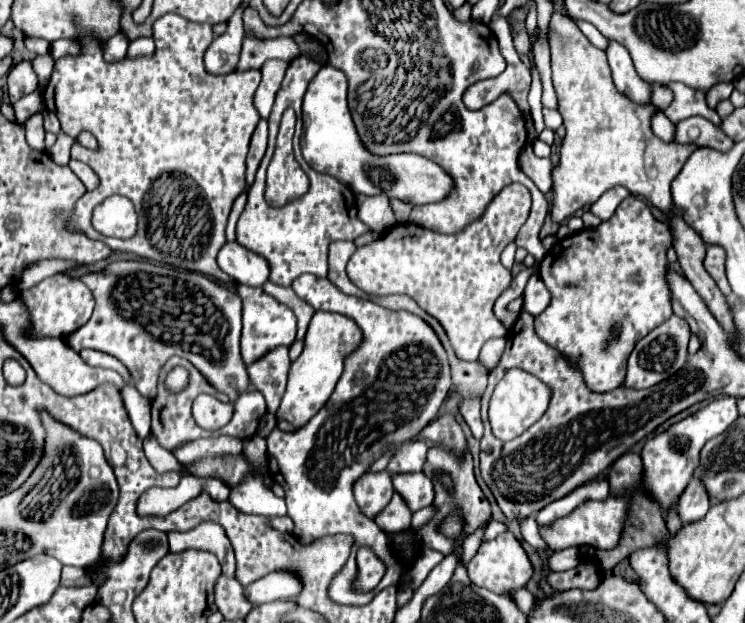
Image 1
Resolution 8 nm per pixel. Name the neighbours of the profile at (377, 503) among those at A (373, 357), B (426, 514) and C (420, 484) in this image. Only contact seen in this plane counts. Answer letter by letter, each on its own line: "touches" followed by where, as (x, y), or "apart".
A: touches (355, 498)
B: apart
C: touches (391, 482)

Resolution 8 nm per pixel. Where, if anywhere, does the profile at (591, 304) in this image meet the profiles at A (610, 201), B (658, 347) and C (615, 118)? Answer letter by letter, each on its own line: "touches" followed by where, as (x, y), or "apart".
A: touches (615, 209)
B: touches (637, 342)
C: touches (668, 228)

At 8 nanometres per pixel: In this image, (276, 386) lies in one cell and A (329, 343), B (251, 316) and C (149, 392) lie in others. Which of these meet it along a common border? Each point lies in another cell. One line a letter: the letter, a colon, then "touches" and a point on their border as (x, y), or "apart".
A: touches (287, 374)
B: touches (267, 354)
C: touches (249, 377)

